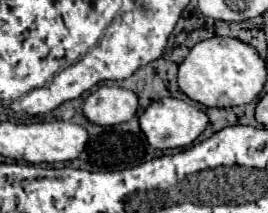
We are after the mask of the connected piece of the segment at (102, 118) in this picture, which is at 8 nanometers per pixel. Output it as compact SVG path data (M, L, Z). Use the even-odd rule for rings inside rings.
M100 86L96 92L90 92L82 102L82 114L92 124L114 126L128 122L138 110L138 96L130 90L116 86Z

